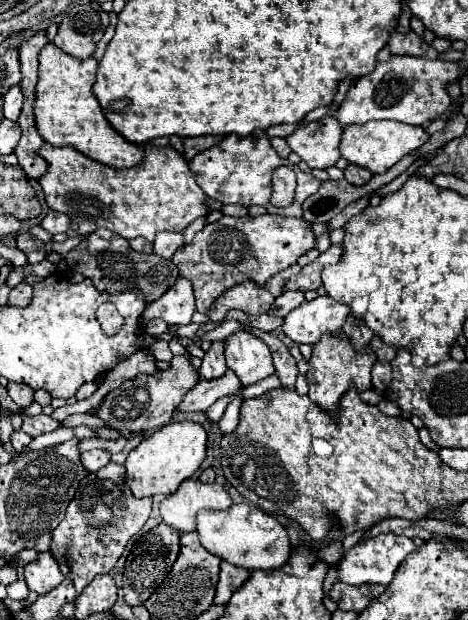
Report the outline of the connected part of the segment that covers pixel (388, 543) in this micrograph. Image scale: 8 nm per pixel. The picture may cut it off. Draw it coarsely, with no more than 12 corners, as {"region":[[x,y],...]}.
{"region":[[405,535],[359,541],[341,561],[349,585],[393,581],[415,551]]}

